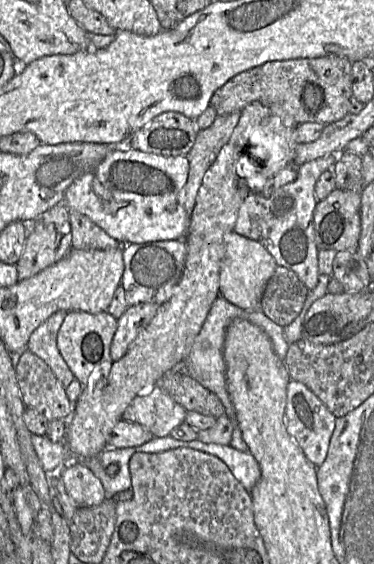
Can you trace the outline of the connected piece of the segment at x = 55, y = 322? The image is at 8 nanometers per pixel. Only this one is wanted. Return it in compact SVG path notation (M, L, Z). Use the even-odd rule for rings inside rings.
M59 310L47 318L29 337L26 350L41 358L53 371L64 389L75 379L57 348L57 335L68 312Z

